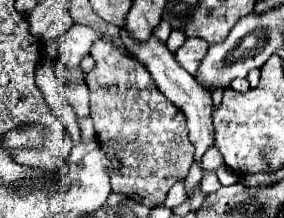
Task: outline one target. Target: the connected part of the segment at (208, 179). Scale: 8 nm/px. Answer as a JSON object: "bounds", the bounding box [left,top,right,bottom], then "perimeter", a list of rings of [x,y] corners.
{"bounds":[121,29,221,193],"perimeter":[[[121,29],[121,39],[123,39],[123,43],[125,43],[125,47],[131,51],[131,53],[135,53],[137,55],[137,59],[147,67],[147,71],[151,73],[151,77],[155,79],[155,83],[157,83],[157,87],[159,87],[159,91],[177,107],[177,109],[181,109],[183,111],[183,115],[187,117],[187,127],[189,127],[189,139],[191,139],[191,143],[193,143],[193,147],[195,147],[195,155],[193,155],[193,161],[201,167],[201,171],[203,171],[203,177],[201,177],[201,183],[199,183],[199,191],[201,193],[213,193],[213,191],[217,191],[219,187],[221,187],[221,183],[219,183],[219,179],[217,179],[217,175],[213,173],[213,171],[205,171],[203,169],[203,155],[205,155],[205,151],[209,149],[209,147],[213,147],[213,143],[215,143],[215,139],[213,139],[213,123],[211,123],[211,113],[213,113],[213,101],[211,101],[211,93],[209,91],[203,91],[203,87],[187,73],[187,71],[183,71],[183,67],[179,67],[179,63],[175,63],[175,57],[169,53],[169,49],[165,47],[165,43],[161,43],[159,39],[155,39],[155,37],[151,37],[147,43],[137,43],[137,41],[133,41],[129,35],[127,35],[127,31],[125,29]]]}

